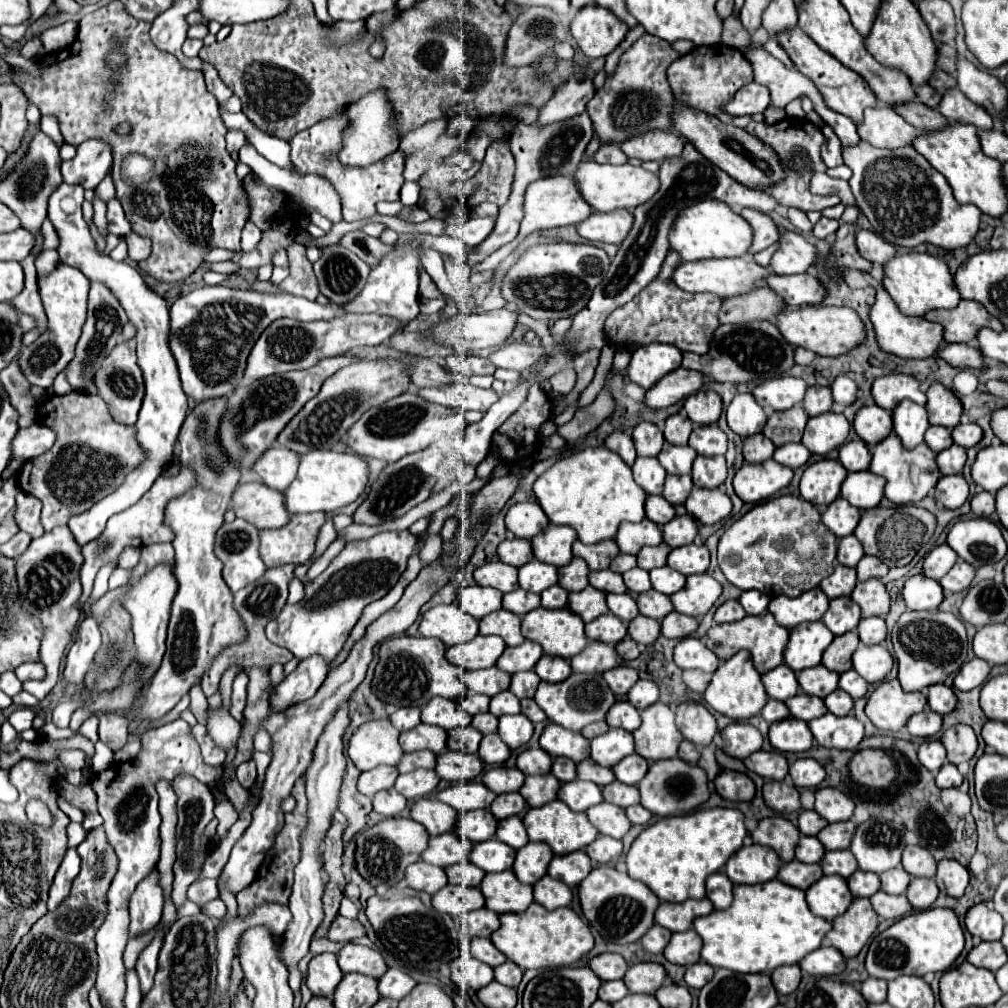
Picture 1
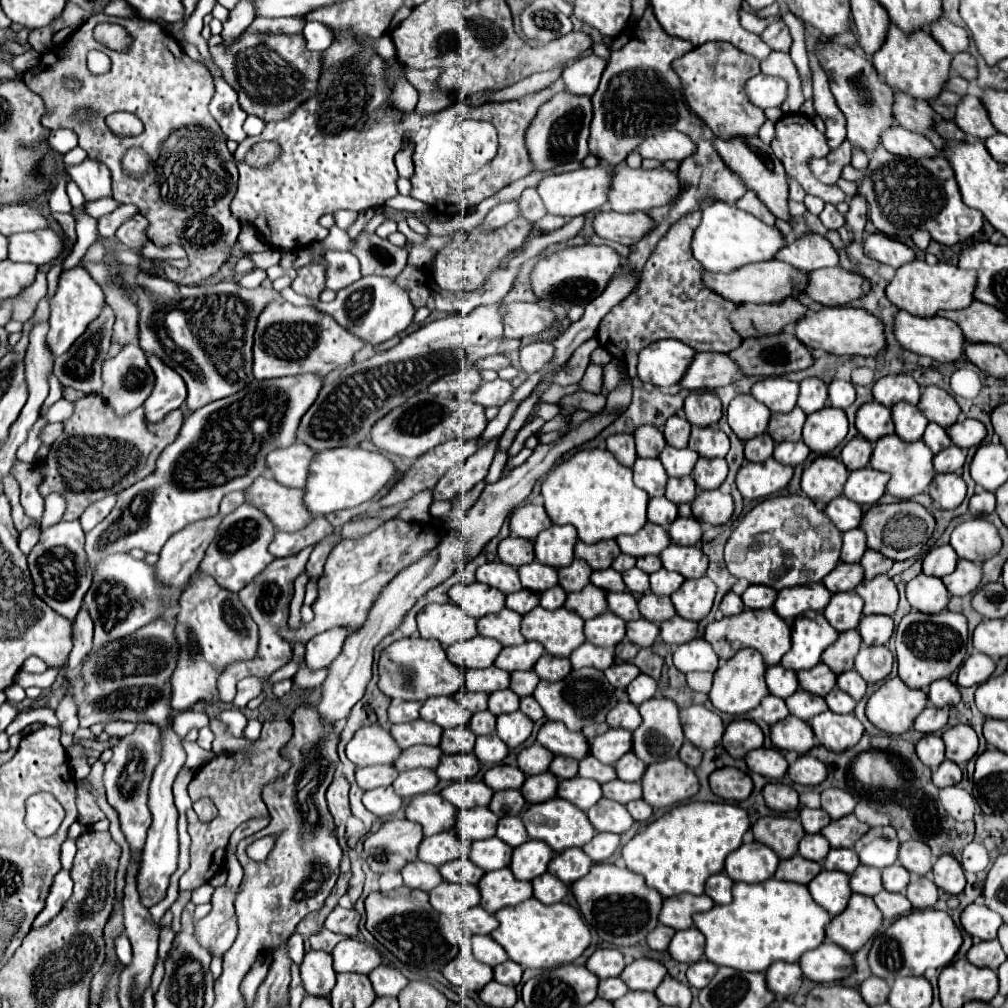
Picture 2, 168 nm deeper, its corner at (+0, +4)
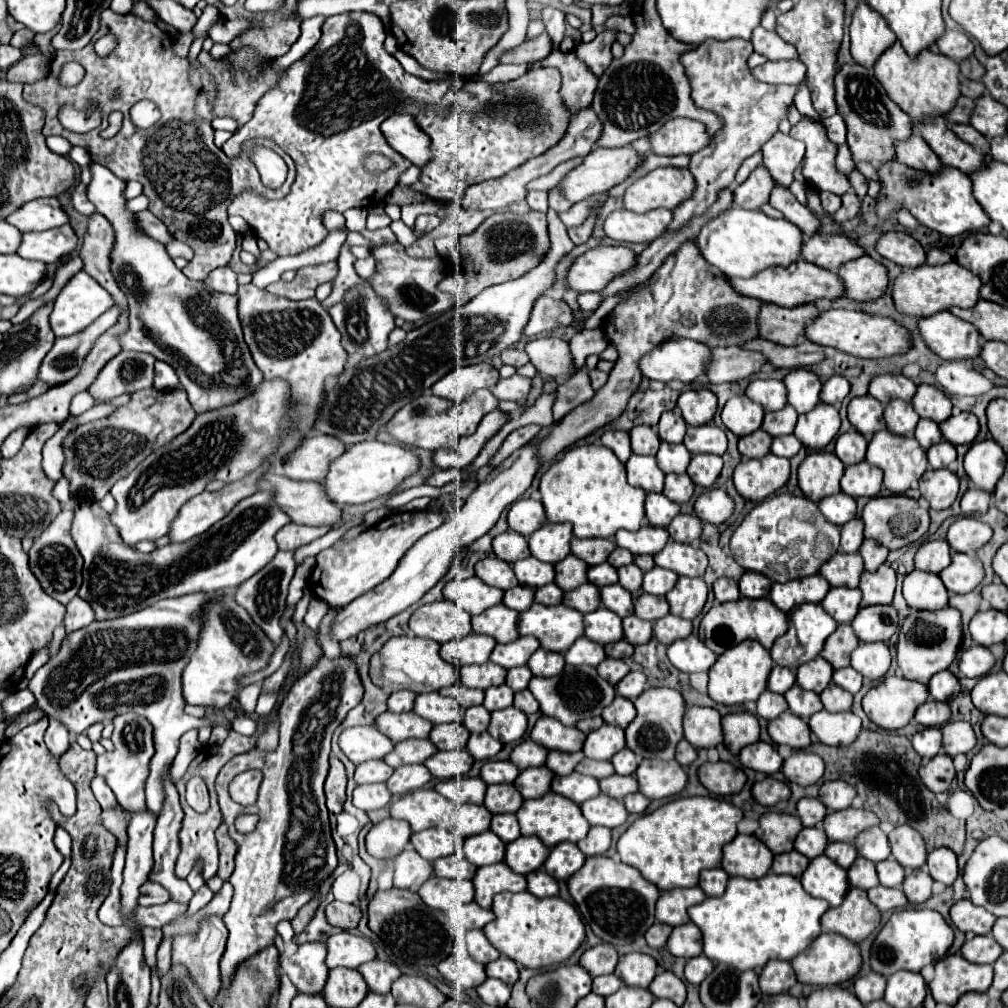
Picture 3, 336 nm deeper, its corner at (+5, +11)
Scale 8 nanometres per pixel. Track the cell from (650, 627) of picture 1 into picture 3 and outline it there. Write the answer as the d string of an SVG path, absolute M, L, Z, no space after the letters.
M634 614L628 616L628 618L624 618L624 620L622 620L622 626L624 626L624 638L626 638L632 646L646 644L646 642L652 638L652 622L640 620L640 618L636 618Z

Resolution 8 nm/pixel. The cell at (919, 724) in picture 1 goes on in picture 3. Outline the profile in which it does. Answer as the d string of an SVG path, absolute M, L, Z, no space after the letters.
M928 698L918 710L914 720L922 726L944 726L950 720L950 706L948 702L936 702Z

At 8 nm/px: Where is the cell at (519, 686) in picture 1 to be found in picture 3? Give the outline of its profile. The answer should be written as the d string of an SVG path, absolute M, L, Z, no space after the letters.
M528 666L510 668L510 670L508 670L506 684L508 684L508 686L514 690L514 692L520 692L520 690L526 690L526 688L528 688L530 678L532 678L532 672L528 670Z

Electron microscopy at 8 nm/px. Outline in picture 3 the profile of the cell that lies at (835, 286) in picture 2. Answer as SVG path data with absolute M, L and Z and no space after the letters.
M862 256L858 260L846 262L838 276L844 282L846 298L870 302L880 298L888 288L888 270L880 262L872 260L870 256Z

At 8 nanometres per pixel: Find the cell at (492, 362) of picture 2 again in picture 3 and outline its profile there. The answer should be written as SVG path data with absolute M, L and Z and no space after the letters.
M508 348L508 350L502 352L502 362L504 362L504 364L510 364L510 366L514 366L514 368L520 368L520 366L528 364L530 358L528 358L528 354L526 354L524 350Z

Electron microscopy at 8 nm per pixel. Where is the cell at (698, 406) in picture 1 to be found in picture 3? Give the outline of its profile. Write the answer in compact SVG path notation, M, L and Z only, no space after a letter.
M702 388L702 390L686 390L678 398L678 408L690 426L708 424L716 414L716 396Z

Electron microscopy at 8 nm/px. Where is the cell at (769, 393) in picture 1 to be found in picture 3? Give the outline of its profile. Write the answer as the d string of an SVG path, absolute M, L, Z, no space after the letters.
M752 380L746 388L746 396L768 412L786 406L786 386L782 380Z

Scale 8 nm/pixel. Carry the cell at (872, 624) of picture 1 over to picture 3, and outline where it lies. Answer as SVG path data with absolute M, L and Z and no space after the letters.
M894 606L860 608L852 620L852 630L862 642L888 642L900 628L900 618Z

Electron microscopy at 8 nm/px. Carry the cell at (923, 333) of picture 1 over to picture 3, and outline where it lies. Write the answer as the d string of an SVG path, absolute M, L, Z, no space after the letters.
M938 312L920 320L920 332L928 346L944 360L978 358L982 352L980 332L950 312Z

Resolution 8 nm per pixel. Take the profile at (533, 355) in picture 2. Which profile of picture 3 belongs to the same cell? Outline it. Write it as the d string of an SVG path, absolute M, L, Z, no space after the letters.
M554 336L536 338L526 344L526 354L530 356L530 362L538 368L538 372L546 376L562 378L562 376L572 376L576 372L570 346L562 338Z

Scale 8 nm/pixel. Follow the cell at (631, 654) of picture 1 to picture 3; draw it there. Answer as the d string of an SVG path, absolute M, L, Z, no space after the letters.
M620 640L620 642L612 644L610 648L606 646L606 650L608 650L608 656L612 656L612 658L628 658L634 654L634 646L628 640Z

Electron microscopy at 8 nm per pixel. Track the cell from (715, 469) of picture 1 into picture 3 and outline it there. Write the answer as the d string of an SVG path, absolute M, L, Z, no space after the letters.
M712 454L692 456L688 464L688 476L692 478L694 484L702 488L710 488L720 476L720 470L722 470L722 458L716 458Z

